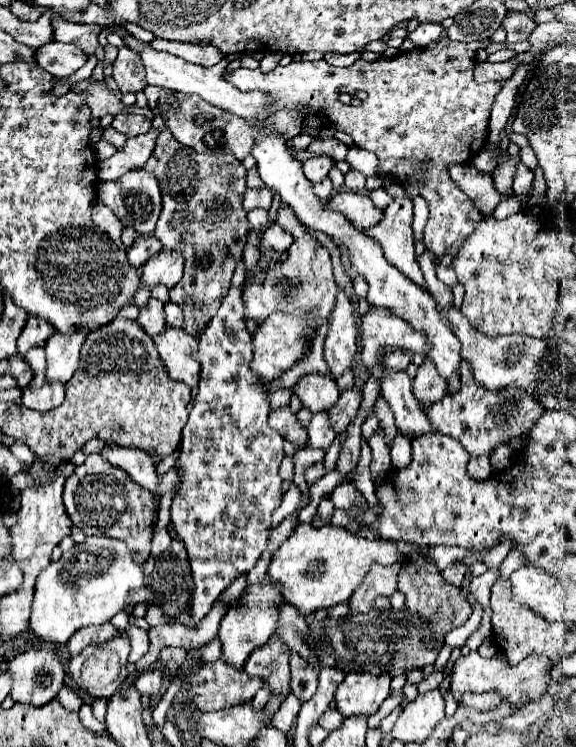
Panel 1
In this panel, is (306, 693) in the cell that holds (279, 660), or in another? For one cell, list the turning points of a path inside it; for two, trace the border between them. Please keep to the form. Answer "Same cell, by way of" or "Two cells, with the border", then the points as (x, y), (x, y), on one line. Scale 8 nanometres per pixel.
Two cells, with the border (290, 692), (290, 658), (292, 652)

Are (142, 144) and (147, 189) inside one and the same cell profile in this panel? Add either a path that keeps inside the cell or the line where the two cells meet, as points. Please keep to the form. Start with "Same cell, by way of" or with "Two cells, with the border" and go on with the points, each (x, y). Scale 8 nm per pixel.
Two cells, with the border (100, 182), (115, 181), (115, 179), (119, 179), (127, 171), (143, 168)

